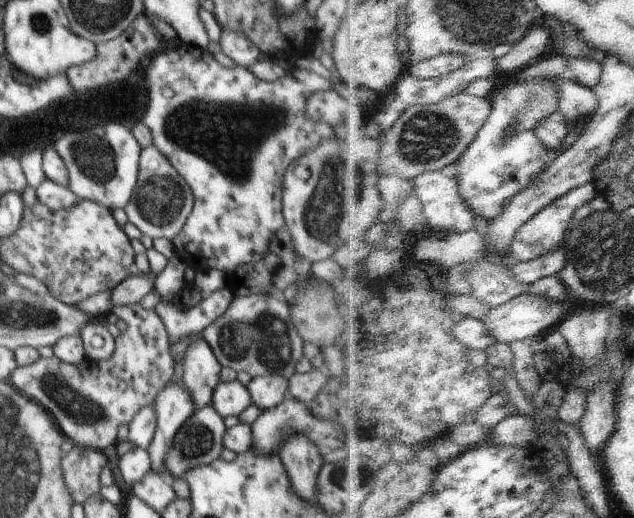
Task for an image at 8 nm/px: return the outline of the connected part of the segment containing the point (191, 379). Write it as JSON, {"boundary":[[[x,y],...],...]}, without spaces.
{"boundary":[[[203,336],[195,338],[185,352],[181,364],[183,384],[195,402],[195,411],[201,410],[212,404],[213,390],[221,381],[222,366]]]}

